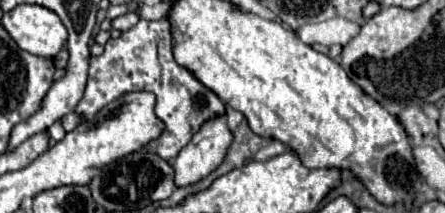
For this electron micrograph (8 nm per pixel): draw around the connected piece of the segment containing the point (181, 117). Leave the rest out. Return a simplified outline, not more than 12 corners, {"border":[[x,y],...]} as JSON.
{"border":[[139,19],[91,57],[75,113],[131,91],[165,127],[143,151],[167,163],[223,101],[171,53],[169,21]]}

